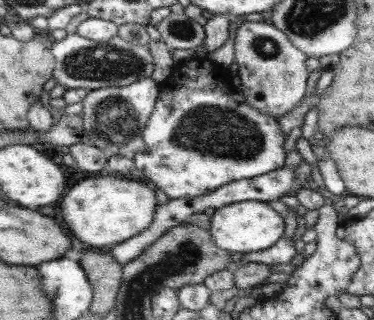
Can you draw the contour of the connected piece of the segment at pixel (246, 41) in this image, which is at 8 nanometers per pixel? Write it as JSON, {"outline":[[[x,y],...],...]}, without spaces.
{"outline":[[[242,23],[235,29],[235,37],[233,39],[233,55],[234,61],[237,63],[237,77],[241,93],[244,100],[253,109],[265,115],[273,117],[281,117],[296,107],[305,95],[305,81],[307,81],[307,69],[303,65],[303,61],[307,60],[307,56],[297,50],[289,39],[281,33],[276,26],[267,23]]]}

